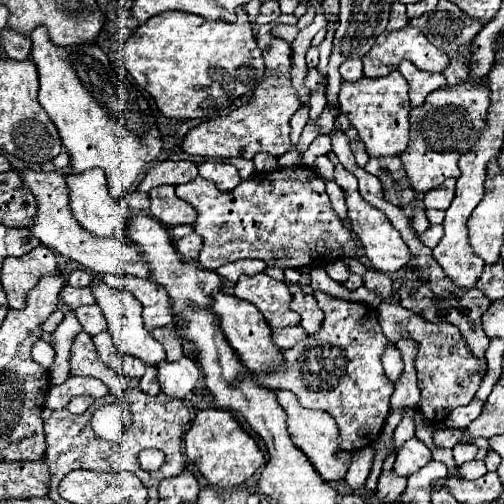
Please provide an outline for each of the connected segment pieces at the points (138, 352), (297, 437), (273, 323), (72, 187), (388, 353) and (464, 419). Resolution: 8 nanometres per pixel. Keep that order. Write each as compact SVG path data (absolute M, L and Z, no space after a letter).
M103 282L93 288L93 294L95 294L95 300L101 306L105 318L107 318L109 330L113 334L113 340L115 340L119 352L131 354L131 356L143 360L145 364L153 364L153 366L159 364L159 362L165 362L165 350L163 350L163 346L143 328L141 302L137 302L137 298L133 298L133 294L129 294L127 290L113 290L113 288L109 288Z
M275 390L275 396L277 396L277 402L287 412L287 426L289 426L289 434L291 434L295 446L305 452L305 456L311 460L311 464L321 474L321 478L327 480L327 482L345 480L345 474L347 474L349 464L351 464L351 452L341 450L341 446L339 446L341 438L339 438L339 430L337 430L337 424L333 420L333 416L327 414L327 412L317 412L317 410L303 408L297 402L295 394L289 392L289 390Z
M265 272L255 276L241 276L235 284L235 296L255 304L271 328L297 326L299 314L289 308L291 292L287 282L273 280Z
M101 168L87 170L83 174L67 174L69 184L69 196L71 196L71 210L75 220L83 230L89 230L97 238L109 238L123 234L123 228L127 228L127 216L129 210L121 202L115 202L107 190L107 178Z
M387 342L387 348L385 348L385 354L381 356L381 362L383 362L385 374L389 376L389 380L395 382L403 370L403 356L393 342Z
M473 398L467 406L457 406L457 408L447 416L445 424L451 426L451 428L465 428L471 420L475 420L475 418L481 414L481 408L483 408L481 400Z

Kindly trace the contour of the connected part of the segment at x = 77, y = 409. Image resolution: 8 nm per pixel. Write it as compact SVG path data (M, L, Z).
M81 396L81 398L71 398L71 402L69 402L69 410L71 412L75 412L75 414L81 414L81 412L85 412L87 408L89 408L89 404L91 404L93 400L89 398L89 396Z

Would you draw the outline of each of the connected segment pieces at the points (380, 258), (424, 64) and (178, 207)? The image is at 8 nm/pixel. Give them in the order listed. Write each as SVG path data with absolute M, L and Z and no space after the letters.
M341 164L335 166L335 182L345 190L345 200L347 200L347 210L349 210L349 220L351 220L351 228L353 228L353 234L357 236L357 240L361 242L363 250L365 250L365 256L369 258L371 262L371 268L379 270L379 272L385 272L385 274L393 274L397 270L401 270L407 262L409 262L409 256L411 256L411 250L409 246L403 242L401 234L391 226L389 218L377 210L375 206L367 204L359 190L357 190L357 178L347 172Z
M405 26L399 32L383 32L381 36L377 36L377 42L373 44L373 48L363 56L363 74L367 78L389 76L391 72L397 70L401 60L411 60L415 66L421 66L421 70L427 70L427 72L443 72L445 66L449 64L447 54L443 50L435 48L421 30L417 30L413 26Z
M157 186L149 192L151 196L151 216L157 218L165 226L177 224L193 224L197 218L197 210L189 206L185 200L177 198L173 186Z

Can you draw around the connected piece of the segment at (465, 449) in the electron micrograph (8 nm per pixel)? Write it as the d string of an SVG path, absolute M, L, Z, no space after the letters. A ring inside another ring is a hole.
M457 444L453 448L453 456L455 456L457 466L461 466L461 464L465 464L469 460L483 460L485 454L487 454L487 450L481 450L475 444Z

